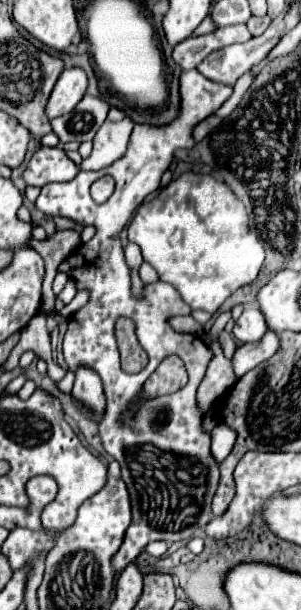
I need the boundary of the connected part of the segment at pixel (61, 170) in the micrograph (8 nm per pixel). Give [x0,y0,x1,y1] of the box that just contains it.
[22,146,78,188]

